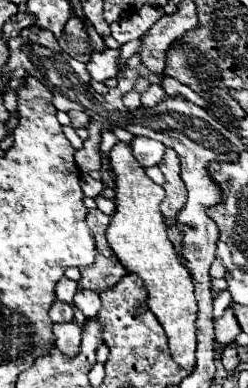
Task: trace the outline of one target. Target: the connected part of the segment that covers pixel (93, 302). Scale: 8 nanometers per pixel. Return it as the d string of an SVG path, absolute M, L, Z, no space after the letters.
M78 287L76 295L74 295L74 305L76 305L86 317L96 317L98 311L100 311L100 307L102 307L98 293L94 293L94 291L90 291L90 289L82 289L82 287Z

